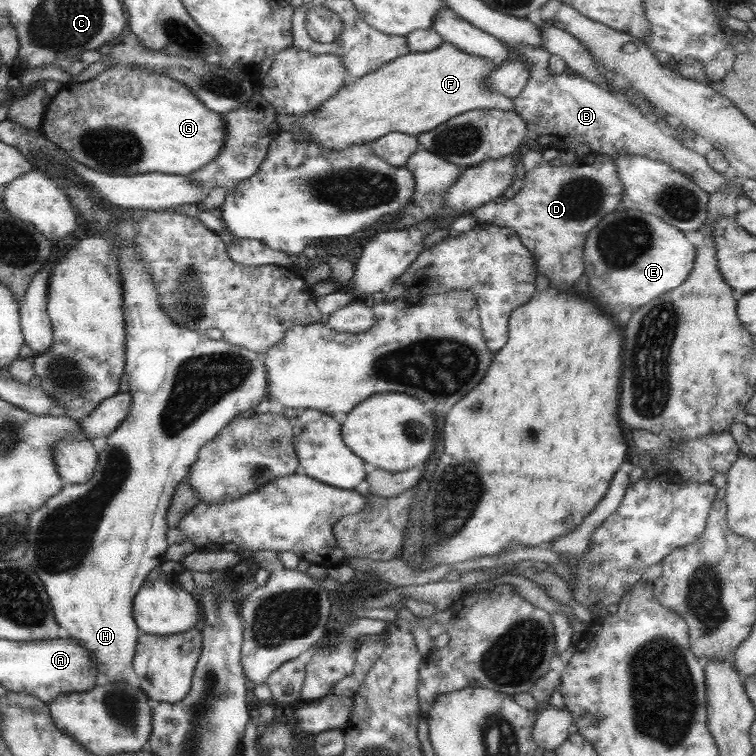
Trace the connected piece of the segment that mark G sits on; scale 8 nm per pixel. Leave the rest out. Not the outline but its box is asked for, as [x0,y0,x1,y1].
[39,64,226,176]

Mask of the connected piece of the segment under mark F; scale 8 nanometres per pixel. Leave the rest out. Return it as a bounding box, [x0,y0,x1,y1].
[276,42,514,152]

